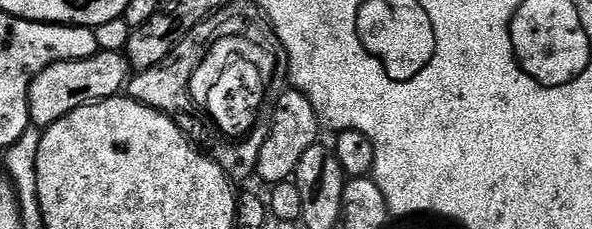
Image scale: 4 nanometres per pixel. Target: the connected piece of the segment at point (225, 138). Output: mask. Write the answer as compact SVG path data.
M280 46L275 47L275 51L272 52L273 58L273 69L271 71L269 80L267 81L264 103L260 106L259 119L260 122L252 130L242 132L241 135L231 135L229 132L223 131L222 127L217 121L217 116L211 115L207 107L202 107L198 102L192 106L184 106L182 109L188 108L184 116L192 116L192 120L201 118L202 123L198 124L198 128L192 128L187 132L187 136L190 137L191 141L202 148L207 148L208 154L211 159L218 162L220 167L225 170L227 176L230 177L231 181L236 184L244 181L246 178L253 177L253 174L257 171L259 154L265 138L267 138L269 124L271 116L274 113L276 102L279 101L280 94L285 92L289 81L289 64L287 62L287 52L284 51Z

